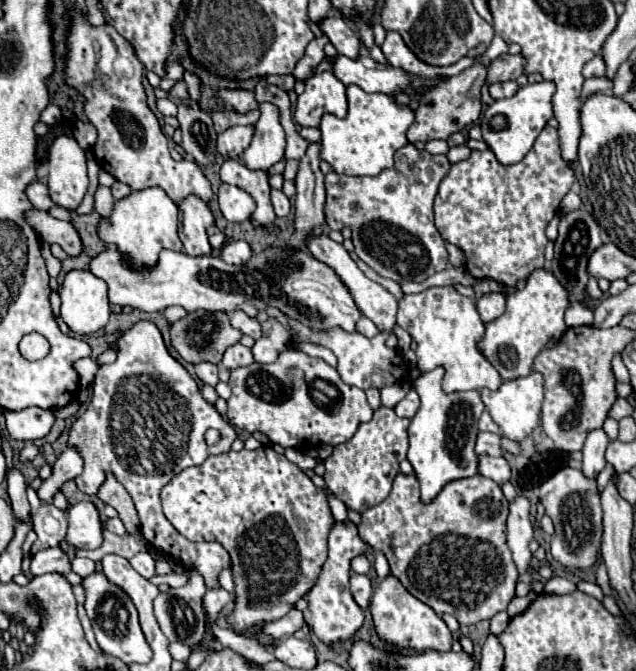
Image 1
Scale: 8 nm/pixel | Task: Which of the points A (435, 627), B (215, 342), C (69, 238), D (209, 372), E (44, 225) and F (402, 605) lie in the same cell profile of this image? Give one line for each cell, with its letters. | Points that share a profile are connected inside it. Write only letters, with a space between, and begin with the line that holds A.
A F
B
C E
D

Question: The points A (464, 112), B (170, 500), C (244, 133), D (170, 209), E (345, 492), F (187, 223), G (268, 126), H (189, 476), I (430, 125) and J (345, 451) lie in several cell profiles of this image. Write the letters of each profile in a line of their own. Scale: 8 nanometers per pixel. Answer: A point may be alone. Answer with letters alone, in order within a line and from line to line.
A I
B H
C
D
E J
F
G

